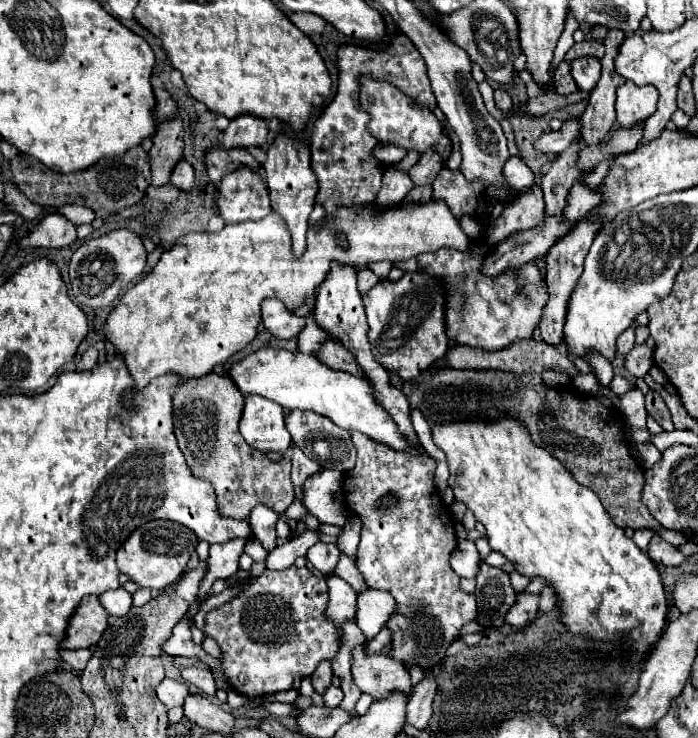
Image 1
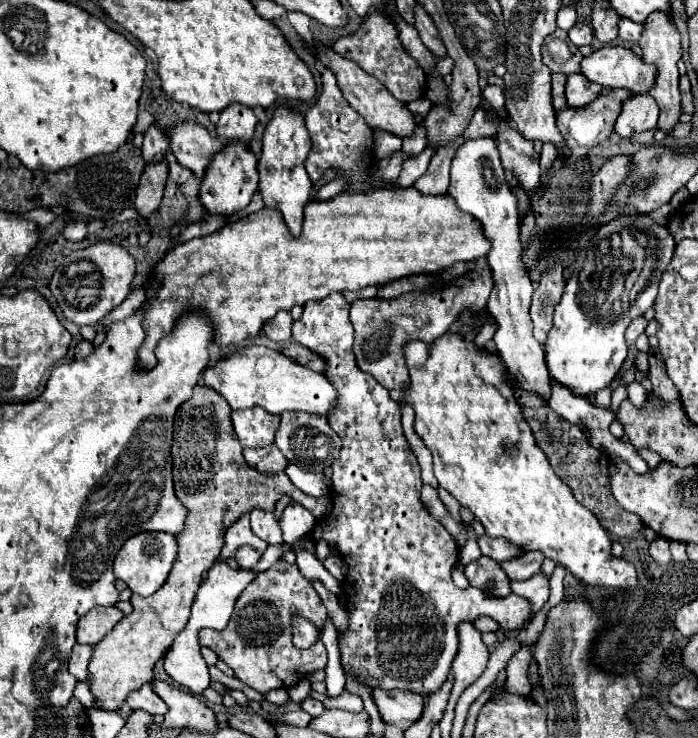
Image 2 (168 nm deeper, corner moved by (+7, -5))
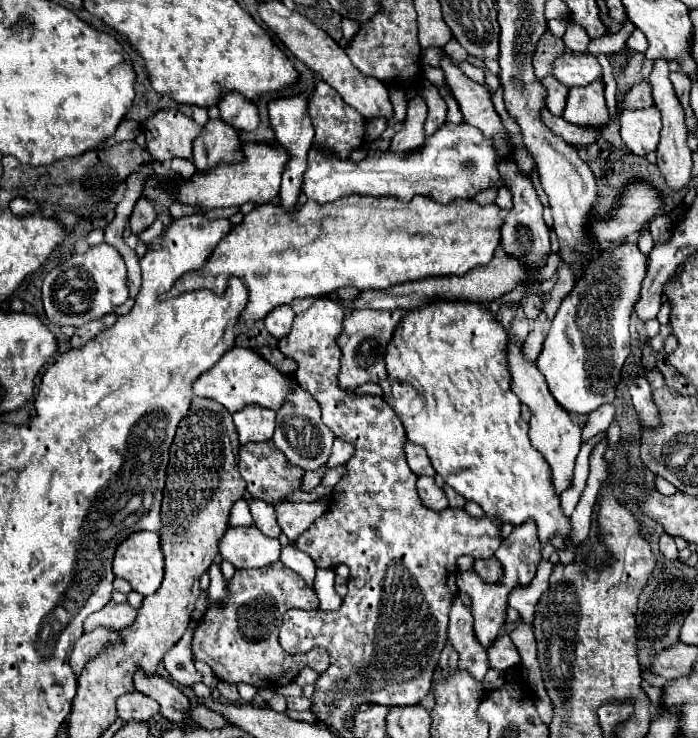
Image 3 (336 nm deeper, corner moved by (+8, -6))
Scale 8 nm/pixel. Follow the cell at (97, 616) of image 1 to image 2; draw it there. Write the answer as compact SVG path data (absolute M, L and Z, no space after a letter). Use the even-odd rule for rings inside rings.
M92 607L78 621L76 639L80 645L96 645L118 621L122 613L116 607Z

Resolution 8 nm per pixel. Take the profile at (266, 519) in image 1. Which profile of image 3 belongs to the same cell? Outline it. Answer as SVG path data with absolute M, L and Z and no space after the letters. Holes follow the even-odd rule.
M251 498L251 500L249 500L249 510L251 510L251 516L253 516L255 526L257 526L263 534L273 536L273 538L281 534L281 528L279 528L279 524L277 524L277 520L275 520L275 508L273 508L271 504Z

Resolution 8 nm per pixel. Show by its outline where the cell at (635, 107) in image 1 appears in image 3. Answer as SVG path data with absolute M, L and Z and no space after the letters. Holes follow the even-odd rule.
M653 106L647 110L625 110L619 118L621 138L637 156L657 150L661 132L661 112Z

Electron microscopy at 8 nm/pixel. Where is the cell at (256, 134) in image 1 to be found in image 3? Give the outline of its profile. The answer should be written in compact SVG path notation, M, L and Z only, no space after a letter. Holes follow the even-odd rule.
M227 92L223 100L217 104L219 106L219 116L227 124L231 124L235 130L255 130L259 124L259 110L257 106L243 98L237 92Z

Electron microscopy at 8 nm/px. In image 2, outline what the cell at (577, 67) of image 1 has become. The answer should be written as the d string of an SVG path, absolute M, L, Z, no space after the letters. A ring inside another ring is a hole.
M572 73L568 75L566 81L566 99L570 107L584 107L590 101L594 101L600 95L602 87L588 81L582 73Z

